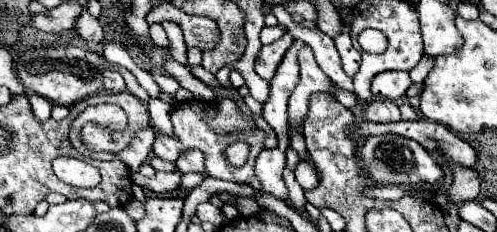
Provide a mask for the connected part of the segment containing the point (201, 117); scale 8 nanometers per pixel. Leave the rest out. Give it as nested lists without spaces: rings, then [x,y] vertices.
[[[186,101],[186,103],[178,103],[172,111],[172,123],[174,123],[174,135],[170,137],[162,137],[162,135],[156,135],[156,141],[154,141],[154,155],[166,159],[166,161],[176,161],[182,153],[190,151],[190,149],[200,149],[204,151],[206,155],[206,171],[210,173],[210,177],[216,177],[216,179],[226,179],[226,181],[236,181],[236,183],[244,183],[244,185],[250,185],[254,191],[260,191],[262,189],[262,183],[260,179],[256,177],[254,173],[254,161],[258,157],[258,153],[264,149],[264,139],[266,139],[266,133],[260,129],[260,127],[252,127],[250,129],[250,157],[248,157],[248,163],[244,167],[232,167],[226,159],[224,159],[224,147],[230,145],[230,141],[240,141],[240,139],[246,139],[246,131],[234,131],[234,133],[228,133],[228,135],[220,135],[216,133],[210,125],[208,125],[208,119],[210,117],[216,117],[218,113],[218,107],[210,105],[210,103],[204,103],[204,101]]]

